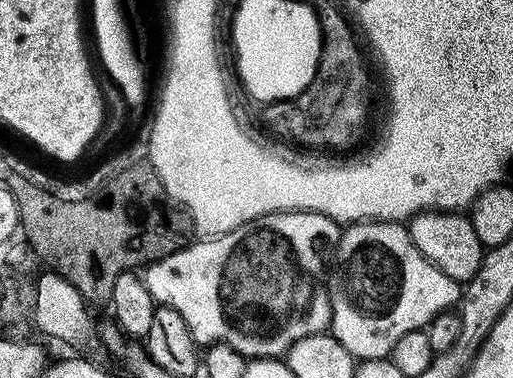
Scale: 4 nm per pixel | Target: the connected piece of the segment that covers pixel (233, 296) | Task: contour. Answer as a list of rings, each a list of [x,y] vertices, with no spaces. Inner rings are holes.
[[[290,209],[286,213],[269,213],[263,217],[257,217],[256,220],[248,222],[247,225],[236,227],[230,233],[221,234],[217,239],[198,239],[186,246],[185,249],[176,251],[164,259],[154,261],[151,265],[145,266],[144,282],[151,298],[158,305],[168,305],[184,323],[188,323],[188,331],[192,335],[195,345],[199,347],[209,347],[211,345],[227,345],[232,347],[232,351],[239,353],[241,357],[247,359],[257,359],[259,357],[281,358],[287,354],[293,344],[306,336],[321,334],[329,326],[330,310],[310,309],[314,305],[314,281],[306,277],[309,273],[318,273],[327,264],[328,258],[333,254],[338,246],[338,240],[342,237],[343,226],[323,213],[309,213],[308,211],[296,211]]]

